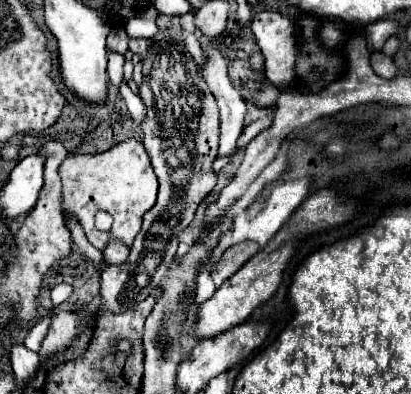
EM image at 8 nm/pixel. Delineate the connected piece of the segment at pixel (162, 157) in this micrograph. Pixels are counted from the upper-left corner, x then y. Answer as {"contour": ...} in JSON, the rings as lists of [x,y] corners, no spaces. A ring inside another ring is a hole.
{"contour":[[[179,27],[157,31],[153,39],[155,45],[143,61],[143,85],[139,87],[139,95],[147,105],[143,145],[159,179],[157,203],[145,213],[141,231],[131,245],[127,261],[117,267],[105,263],[103,253],[85,239],[85,233],[77,223],[67,223],[71,239],[81,255],[99,267],[101,311],[129,311],[143,299],[143,293],[151,293],[161,283],[161,277],[177,251],[177,231],[185,229],[193,221],[195,209],[215,187],[215,173],[211,171],[219,145],[219,107],[215,97],[203,75],[197,71],[193,57],[185,51],[185,39]]]}

